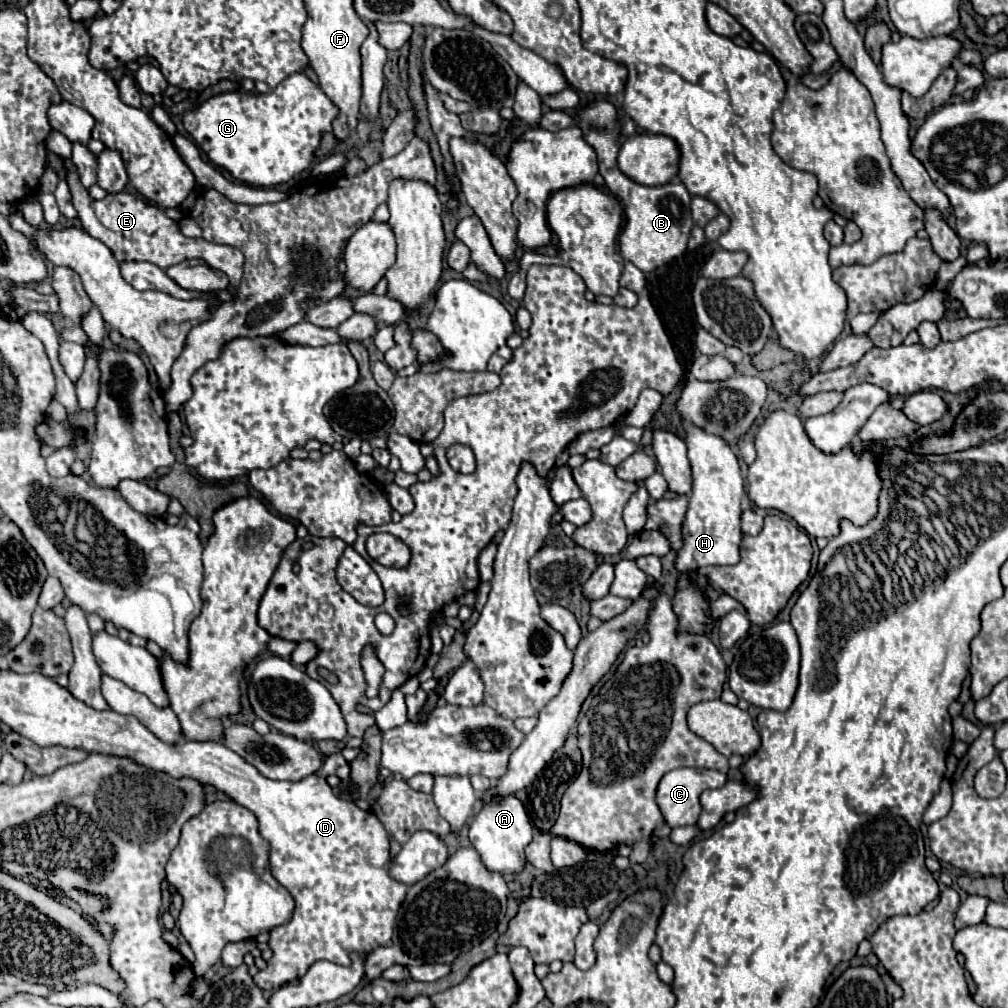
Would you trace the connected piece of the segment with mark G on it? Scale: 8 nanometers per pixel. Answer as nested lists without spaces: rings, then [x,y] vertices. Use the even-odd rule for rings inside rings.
[[[302,72],[284,78],[270,94],[252,94],[244,90],[224,92],[212,96],[202,106],[184,114],[182,122],[194,142],[206,152],[206,156],[218,166],[230,172],[236,180],[250,186],[270,188],[292,180],[314,162],[314,152],[320,146],[322,134],[332,132],[332,122],[338,116],[336,104]]]

